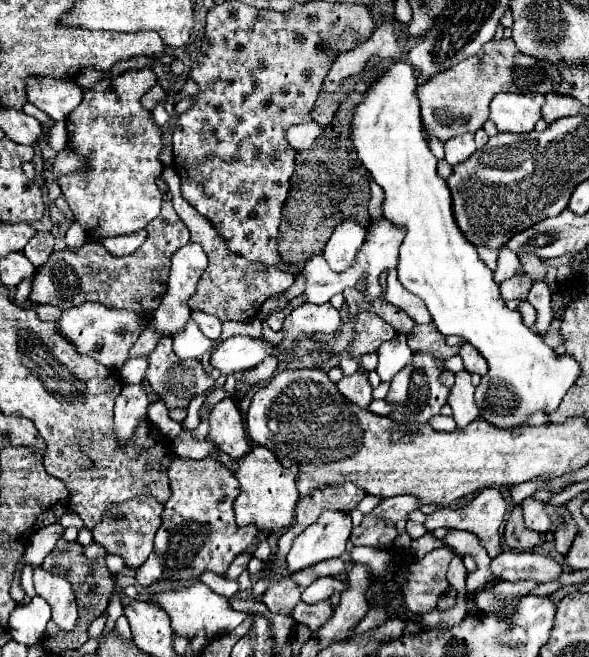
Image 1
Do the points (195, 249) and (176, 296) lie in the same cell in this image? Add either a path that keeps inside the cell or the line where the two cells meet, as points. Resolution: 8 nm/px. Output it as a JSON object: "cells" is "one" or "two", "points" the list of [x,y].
{"cells":"one","points":[[175,284]]}

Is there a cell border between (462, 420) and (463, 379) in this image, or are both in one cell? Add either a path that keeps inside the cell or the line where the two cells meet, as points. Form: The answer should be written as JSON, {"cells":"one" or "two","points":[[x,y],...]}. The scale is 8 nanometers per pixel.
{"cells":"one","points":[[459,400]]}

